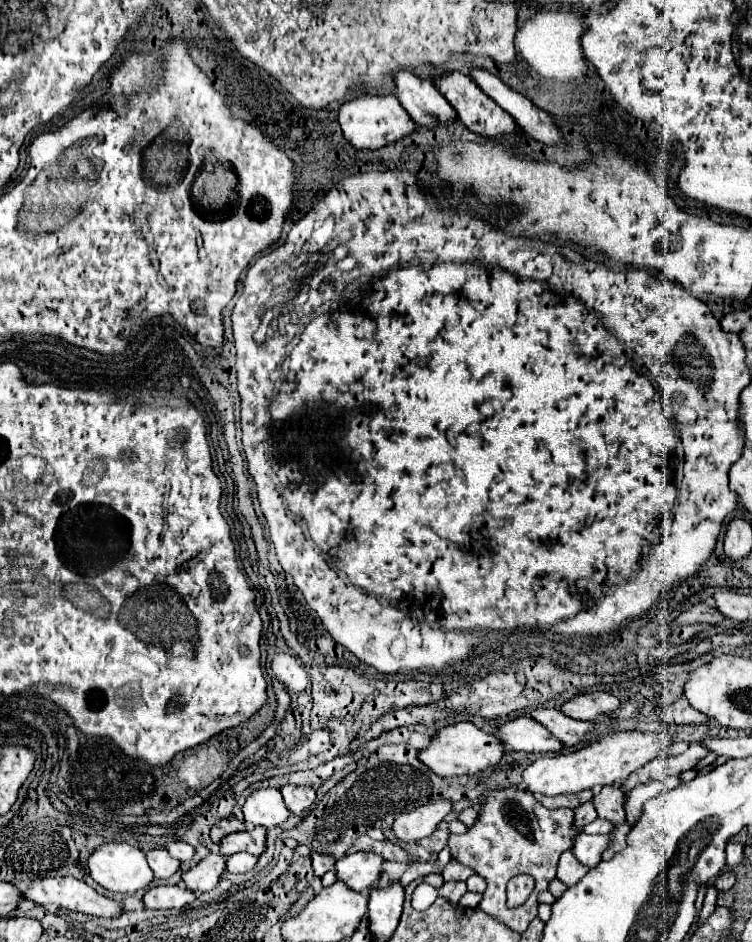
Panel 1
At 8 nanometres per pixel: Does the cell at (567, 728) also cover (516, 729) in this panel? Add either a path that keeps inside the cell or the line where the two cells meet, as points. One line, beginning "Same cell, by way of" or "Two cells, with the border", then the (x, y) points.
Two cells, with the border (529, 714), (539, 724), (549, 729), (551, 736), (558, 738), (565, 746)

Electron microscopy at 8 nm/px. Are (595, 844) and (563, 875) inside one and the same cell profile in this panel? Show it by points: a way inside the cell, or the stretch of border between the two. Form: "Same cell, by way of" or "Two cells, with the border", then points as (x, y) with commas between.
Two cells, with the border (573, 848), (573, 852), (576, 856), (576, 859), (578, 859), (580, 863), (583, 863), (584, 865), (587, 865), (591, 868)

